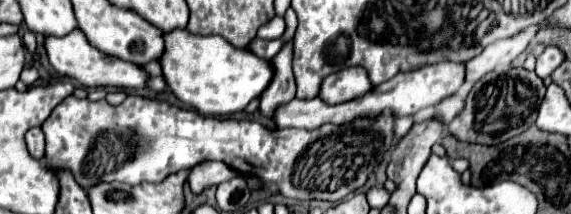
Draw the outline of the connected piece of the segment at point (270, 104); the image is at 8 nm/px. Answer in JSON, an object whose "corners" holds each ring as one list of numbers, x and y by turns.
{"corners":[[287,43,279,51,279,55,271,61,275,67,275,77,261,95,261,103,259,103,261,115,267,117,269,121,273,121,273,113,277,111,279,105,295,99,295,79,291,71,291,59,293,59,293,49,291,43]]}

